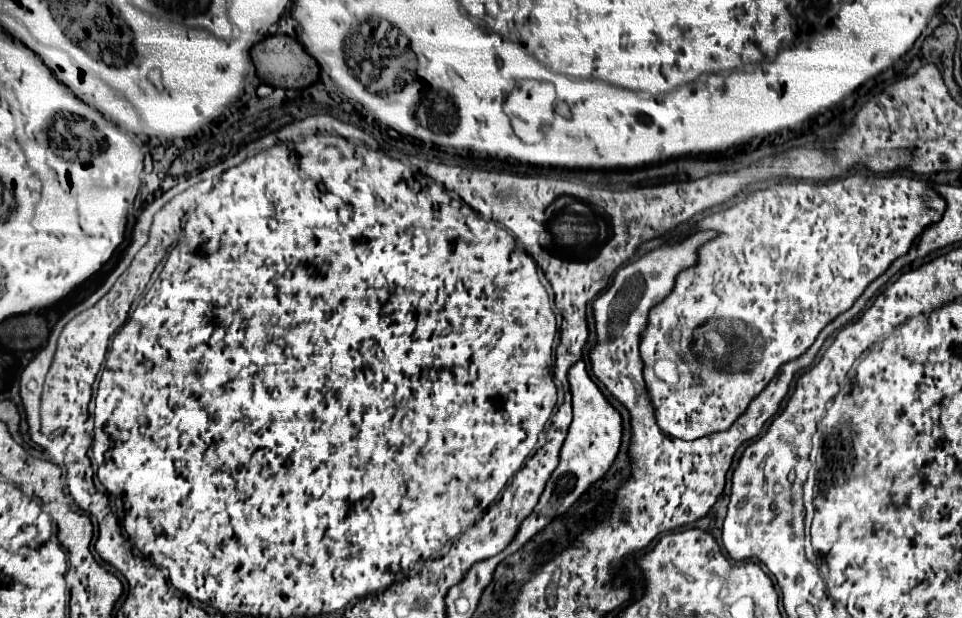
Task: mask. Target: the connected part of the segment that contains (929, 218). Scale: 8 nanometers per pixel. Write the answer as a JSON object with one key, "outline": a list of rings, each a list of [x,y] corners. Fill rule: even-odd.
{"outline":[[[849,173],[841,179],[812,183],[773,183],[753,191],[744,201],[731,205],[729,209],[701,219],[689,233],[713,229],[719,233],[719,237],[699,247],[697,263],[677,275],[673,291],[661,301],[661,305],[651,309],[651,323],[647,323],[647,329],[641,333],[639,341],[643,379],[653,405],[655,421],[661,431],[683,441],[695,441],[711,433],[727,431],[729,425],[747,409],[747,403],[751,403],[753,397],[769,385],[781,365],[801,357],[831,319],[847,311],[863,289],[883,275],[897,257],[909,253],[911,245],[925,227],[941,221],[943,211],[945,199],[929,181],[903,177],[901,173]],[[717,317],[741,319],[743,323],[759,329],[763,337],[763,353],[753,371],[729,373],[717,369],[713,363],[699,363],[695,359],[691,351],[693,331],[707,319]],[[657,361],[667,361],[673,367],[675,381],[663,381],[659,375],[655,375],[653,367]]]}

